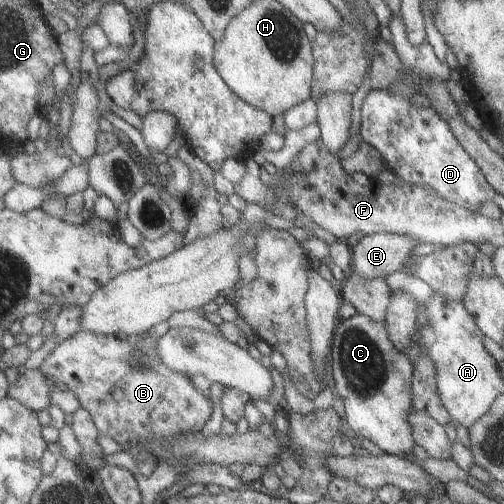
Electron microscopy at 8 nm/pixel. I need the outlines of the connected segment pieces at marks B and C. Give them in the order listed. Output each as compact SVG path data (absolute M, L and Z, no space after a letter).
M76 331L74 334L71 334L71 336L67 336L65 340L61 340L61 342L51 349L49 354L43 358L43 362L36 367L39 368L47 378L51 378L51 382L53 382L55 386L62 385L66 387L67 390L71 390L73 396L77 398L80 408L83 408L89 416L91 416L91 421L98 434L106 435L113 439L113 441L117 443L118 450L120 450L121 447L121 452L125 452L131 446L137 446L139 438L163 438L163 440L165 440L165 438L175 438L177 434L181 436L181 434L197 432L202 429L212 412L213 404L211 404L211 398L209 398L207 391L203 392L196 389L186 375L175 372L175 370L169 370L167 366L159 362L159 358L155 356L155 350L151 350L151 346L155 346L155 340L157 340L157 336L143 336L143 333L129 334L129 336L117 336L113 334L95 336L95 334L86 334L85 332Z
M358 313L343 319L333 330L328 356L330 386L345 409L344 426L349 426L357 440L365 438L387 455L411 454L415 444L405 418L412 408L409 391L412 368L408 358L389 342L384 320L377 322Z

